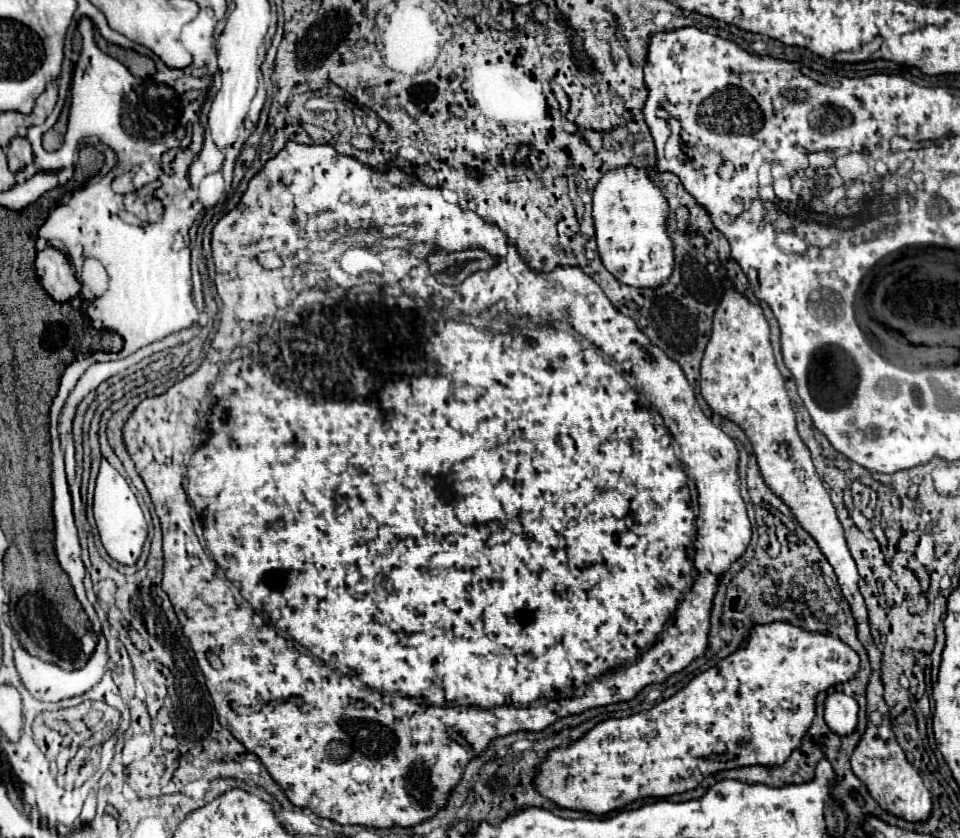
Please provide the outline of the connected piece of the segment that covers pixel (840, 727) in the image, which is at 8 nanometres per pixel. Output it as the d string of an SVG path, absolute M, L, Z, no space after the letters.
M832 692L824 700L824 718L832 732L850 734L858 724L858 704L844 692Z

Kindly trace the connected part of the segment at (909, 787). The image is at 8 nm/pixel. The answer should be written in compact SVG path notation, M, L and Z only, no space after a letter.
M882 718L882 724L878 726L878 730L871 722L868 722L866 731L860 738L856 750L852 752L850 762L852 762L854 774L866 784L872 798L886 812L890 812L898 818L904 818L908 822L920 822L920 820L926 820L930 816L930 810L932 810L930 792L924 786L920 774L906 760L904 750L896 742L892 726L884 726L884 718Z

